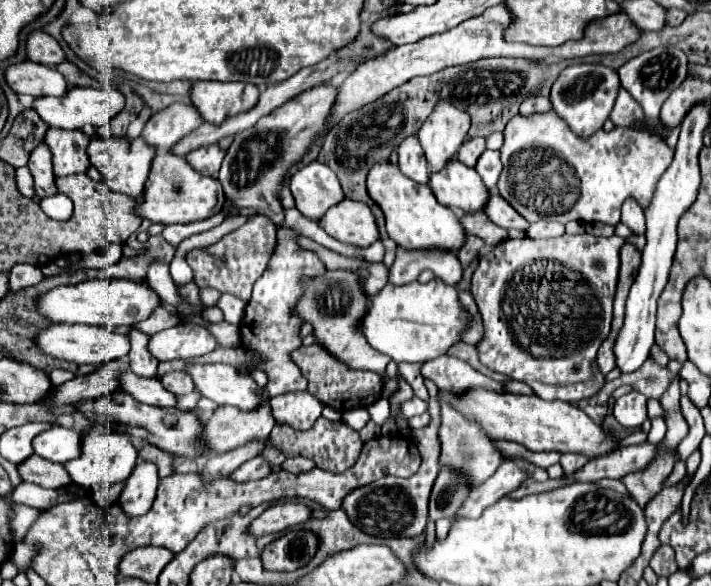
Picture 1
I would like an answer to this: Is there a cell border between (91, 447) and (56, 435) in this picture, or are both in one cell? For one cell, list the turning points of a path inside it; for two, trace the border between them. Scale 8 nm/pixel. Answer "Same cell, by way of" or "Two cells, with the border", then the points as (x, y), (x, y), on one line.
Two cells, with the border (64, 464), (68, 463), (68, 461), (73, 461), (80, 458), (83, 434)

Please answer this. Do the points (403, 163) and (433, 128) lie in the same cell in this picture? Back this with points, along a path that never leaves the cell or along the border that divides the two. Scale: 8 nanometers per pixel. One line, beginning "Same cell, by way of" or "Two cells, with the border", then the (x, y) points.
Two cells, with the border (417, 136), (417, 140), (420, 142), (420, 145), (424, 150), (425, 158), (427, 164), (429, 165), (429, 170), (431, 171), (431, 173)

